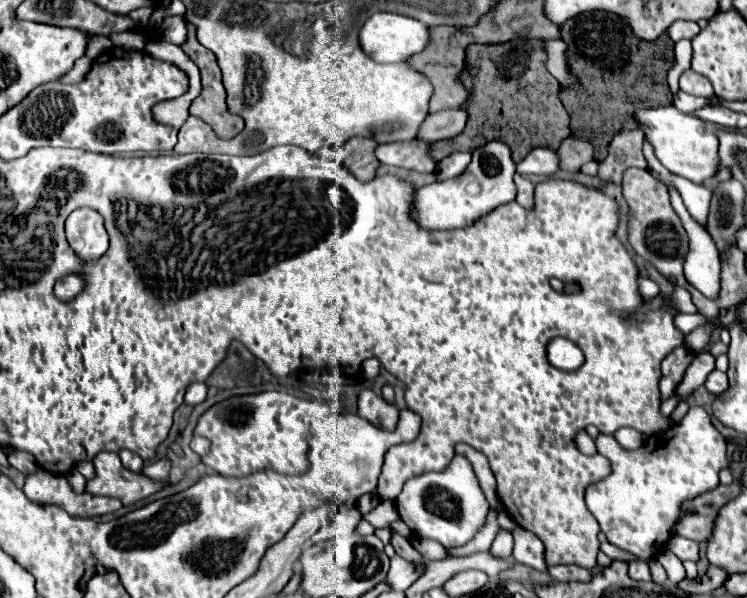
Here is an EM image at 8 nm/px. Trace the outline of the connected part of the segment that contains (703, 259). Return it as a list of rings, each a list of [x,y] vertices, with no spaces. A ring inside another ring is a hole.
[[[669,186],[669,196],[675,212],[679,214],[687,234],[689,234],[689,254],[685,260],[685,278],[691,286],[695,286],[703,296],[717,300],[721,288],[721,260],[719,252],[715,252],[715,244],[711,244],[711,236],[707,230],[697,224],[687,208],[681,202],[679,192]]]

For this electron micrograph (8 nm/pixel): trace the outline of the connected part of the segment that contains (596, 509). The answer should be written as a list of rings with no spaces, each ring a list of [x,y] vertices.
[[[692,407],[681,422],[673,424],[669,430],[653,434],[647,444],[639,450],[625,450],[613,436],[599,434],[595,440],[597,452],[603,454],[611,462],[611,474],[603,478],[603,482],[591,484],[585,492],[585,502],[591,514],[597,518],[601,532],[607,540],[627,550],[643,560],[653,560],[669,542],[673,534],[673,526],[679,522],[681,504],[685,500],[693,500],[699,494],[715,490],[719,486],[719,472],[727,468],[731,462],[727,458],[727,441],[714,427],[704,409]]]

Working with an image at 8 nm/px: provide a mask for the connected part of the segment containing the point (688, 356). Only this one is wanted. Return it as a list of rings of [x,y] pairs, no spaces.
[[[679,346],[663,360],[663,364],[661,364],[661,372],[663,372],[661,394],[663,394],[663,398],[669,398],[675,392],[677,384],[683,380],[685,370],[693,362],[693,358],[695,358],[695,354],[689,348]]]

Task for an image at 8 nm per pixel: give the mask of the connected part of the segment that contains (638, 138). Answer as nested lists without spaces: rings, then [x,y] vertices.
[[[619,130],[609,144],[609,156],[599,164],[599,176],[603,180],[621,184],[627,168],[647,168],[643,156],[643,132],[641,130]]]

